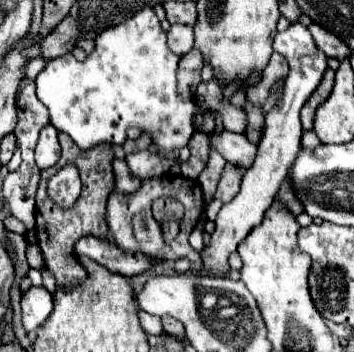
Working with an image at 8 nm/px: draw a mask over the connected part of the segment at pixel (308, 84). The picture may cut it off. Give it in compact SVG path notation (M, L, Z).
M290 24L288 30L278 32L276 38L274 38L274 50L280 52L288 60L290 70L288 70L288 76L284 78L282 98L266 114L264 136L258 144L258 152L256 152L252 166L244 172L242 188L232 202L224 204L220 208L218 218L216 218L216 228L210 234L210 242L200 252L204 270L214 274L214 276L226 276L228 274L230 254L236 252L238 244L250 234L250 230L262 222L264 212L274 202L274 196L278 194L280 184L288 174L288 168L292 166L292 162L296 160L296 154L302 148L302 144L300 144L300 138L302 138L300 108L306 104L310 94L318 88L318 84L322 82L322 76L328 68L328 58L322 54L322 50L318 50L310 30L302 24Z

